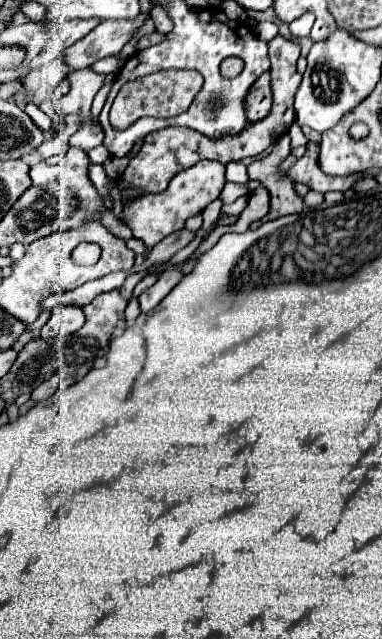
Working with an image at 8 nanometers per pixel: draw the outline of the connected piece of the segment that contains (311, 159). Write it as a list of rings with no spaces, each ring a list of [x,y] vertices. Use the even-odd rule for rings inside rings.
[[[308,142],[306,144],[306,154],[302,158],[296,160],[296,164],[286,170],[284,174],[296,184],[296,182],[302,182],[306,184],[308,188],[316,190],[316,192],[328,192],[328,190],[340,190],[340,192],[346,192],[350,190],[358,180],[364,178],[364,172],[358,172],[358,174],[352,174],[348,178],[330,178],[326,176],[320,166],[318,166],[318,154],[320,154],[320,144],[318,142]]]

